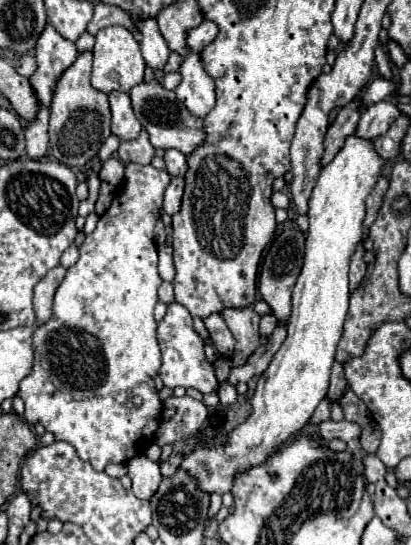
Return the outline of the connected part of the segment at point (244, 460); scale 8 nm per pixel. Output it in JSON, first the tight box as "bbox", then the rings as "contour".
{"bbox":[181,134,383,494],"contour":[[[355,134],[345,138],[345,142],[343,142],[341,150],[335,154],[333,162],[329,162],[321,170],[317,184],[313,188],[313,194],[311,194],[311,202],[309,202],[309,212],[307,212],[309,232],[307,232],[307,242],[305,242],[305,260],[303,260],[303,268],[301,268],[301,274],[297,278],[297,284],[293,288],[293,310],[291,310],[291,316],[287,322],[287,338],[257,382],[257,390],[255,390],[255,396],[251,400],[253,412],[247,418],[247,422],[243,422],[241,426],[237,426],[231,432],[229,442],[225,446],[193,450],[187,454],[187,458],[181,464],[181,468],[185,468],[191,476],[195,476],[199,480],[201,490],[205,490],[209,494],[211,492],[217,492],[217,494],[229,492],[233,486],[233,474],[243,472],[251,466],[263,464],[277,450],[279,444],[289,440],[295,432],[299,432],[309,422],[317,404],[327,396],[329,372],[331,372],[331,366],[335,362],[335,348],[337,348],[337,342],[341,338],[343,322],[345,322],[347,308],[349,308],[349,282],[347,282],[349,260],[353,256],[357,242],[363,240],[361,226],[365,220],[365,198],[369,196],[369,192],[377,184],[381,170],[383,170],[383,158],[377,154],[373,140],[359,138]]]}

